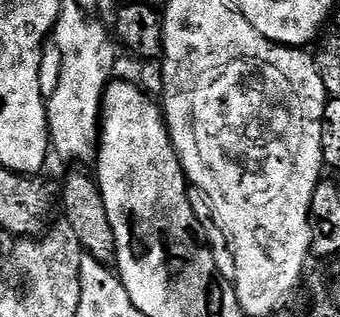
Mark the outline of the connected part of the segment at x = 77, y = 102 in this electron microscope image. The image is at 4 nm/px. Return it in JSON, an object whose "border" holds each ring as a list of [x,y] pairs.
{"border":[[[60,21],[53,30],[53,45],[61,55],[62,71],[59,86],[47,101],[48,136],[54,152],[56,149],[61,158],[75,161],[71,163],[94,162],[98,156],[102,93],[112,76],[109,61],[114,59],[116,49],[106,41],[103,26],[85,21],[73,24]]]}

